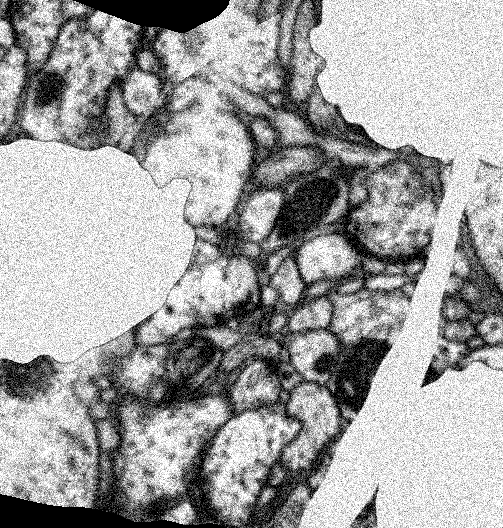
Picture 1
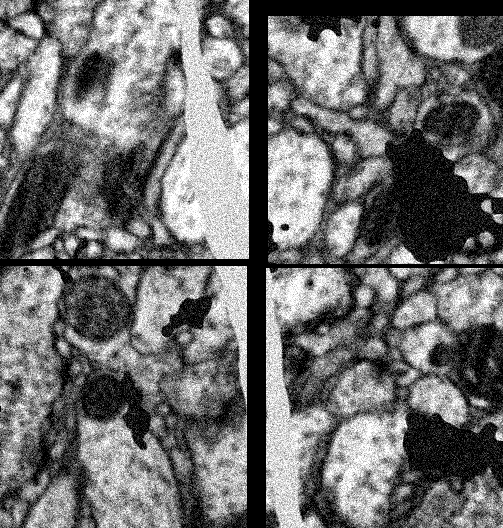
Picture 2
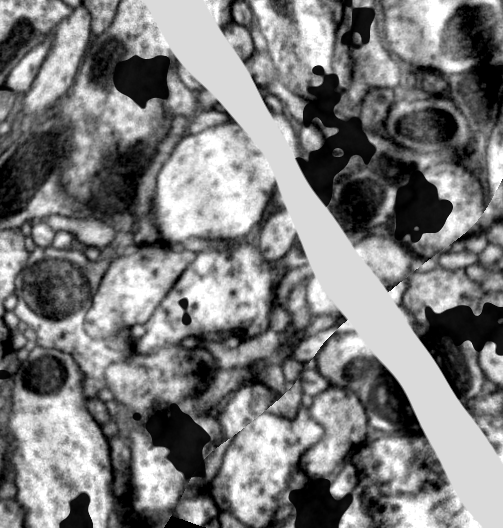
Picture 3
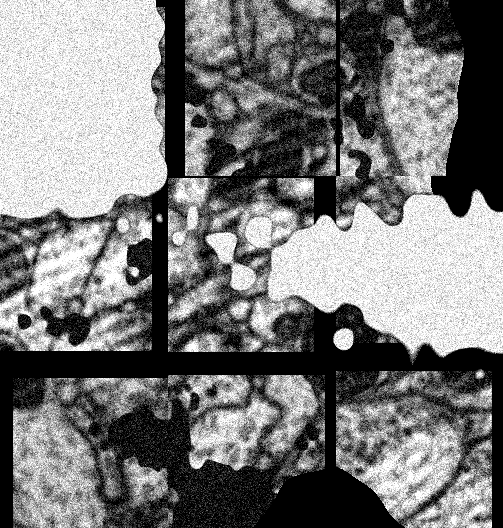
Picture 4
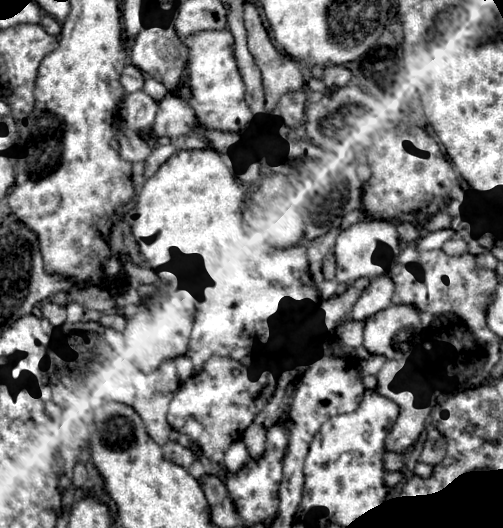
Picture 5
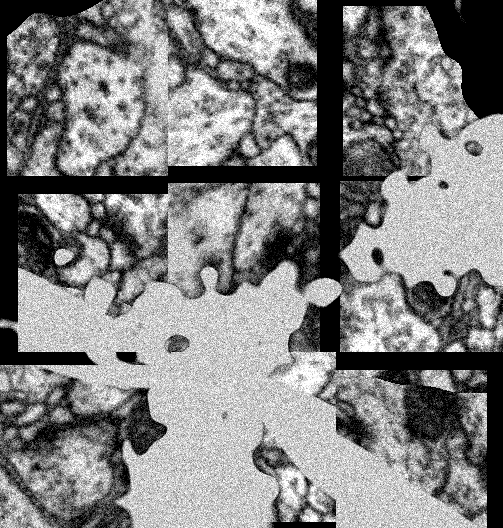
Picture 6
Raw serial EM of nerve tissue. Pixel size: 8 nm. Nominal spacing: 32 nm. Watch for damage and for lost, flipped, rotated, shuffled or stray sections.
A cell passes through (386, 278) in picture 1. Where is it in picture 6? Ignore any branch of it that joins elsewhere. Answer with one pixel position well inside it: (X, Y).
(31, 412)

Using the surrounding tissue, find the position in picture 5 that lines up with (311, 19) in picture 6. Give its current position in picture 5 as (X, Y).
(102, 491)

